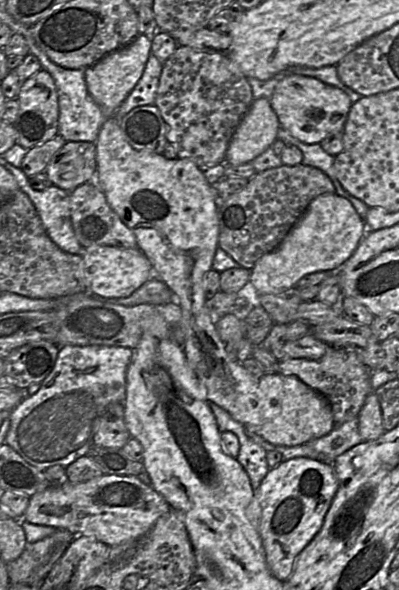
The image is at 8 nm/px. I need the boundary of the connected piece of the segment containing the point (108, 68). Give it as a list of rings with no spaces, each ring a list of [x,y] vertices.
[[[138,34],[128,45],[105,55],[85,69],[85,83],[93,100],[106,116],[97,137],[96,179],[106,200],[122,222],[134,233],[137,247],[150,260],[154,275],[161,279],[174,293],[182,309],[181,325],[184,333],[183,350],[188,364],[206,388],[207,399],[242,423],[250,426],[258,435],[273,445],[294,447],[306,444],[315,438],[327,435],[334,428],[334,419],[329,401],[319,392],[307,386],[296,376],[265,373],[255,377],[248,373],[241,362],[231,360],[225,342],[220,338],[206,305],[204,291],[205,276],[212,269],[212,262],[219,239],[219,210],[214,202],[210,184],[197,164],[190,159],[167,159],[162,154],[136,150],[126,141],[116,111],[141,78],[151,54],[151,38]]]

